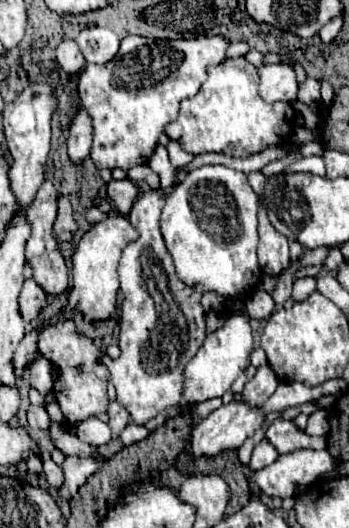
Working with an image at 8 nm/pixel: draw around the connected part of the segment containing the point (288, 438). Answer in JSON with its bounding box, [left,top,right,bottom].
[267,416,325,454]

